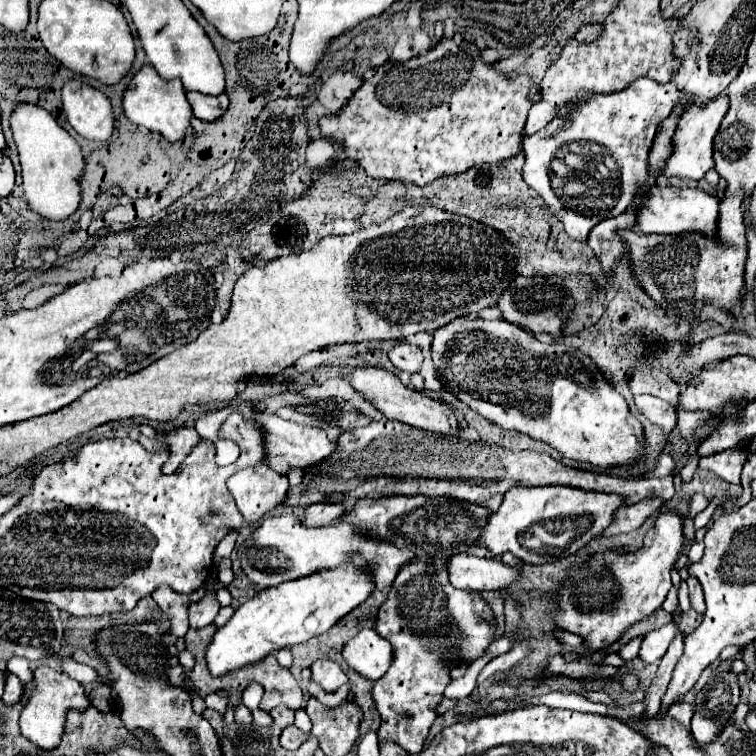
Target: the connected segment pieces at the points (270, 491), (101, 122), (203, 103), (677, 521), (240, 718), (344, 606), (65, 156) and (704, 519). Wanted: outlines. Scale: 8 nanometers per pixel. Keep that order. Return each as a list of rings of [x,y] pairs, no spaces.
[[[259,463],[231,475],[227,487],[241,515],[249,525],[255,525],[265,513],[273,511],[283,501],[289,481],[287,475],[273,473],[267,463]]]
[[[69,79],[61,91],[63,111],[71,127],[85,139],[105,141],[113,133],[113,111],[109,99],[81,79]]]
[[[187,91],[187,101],[191,103],[195,117],[205,119],[205,121],[219,119],[229,105],[227,93],[221,93],[221,97],[209,97],[209,95],[203,95],[203,93]]]
[[[667,509],[665,513],[661,513],[655,521],[655,527],[647,531],[645,539],[643,539],[643,547],[637,549],[635,553],[629,555],[617,555],[617,553],[599,553],[589,569],[591,571],[601,571],[601,569],[609,569],[619,585],[619,601],[615,605],[611,605],[609,611],[597,611],[597,613],[583,613],[579,611],[567,597],[569,597],[569,581],[563,583],[563,591],[561,591],[561,613],[555,617],[555,623],[559,629],[577,633],[585,639],[589,651],[601,651],[605,649],[609,643],[617,641],[625,629],[645,617],[649,617],[655,609],[661,607],[661,603],[667,597],[667,591],[671,587],[671,569],[675,565],[675,561],[679,559],[679,553],[683,549],[683,515],[675,513],[673,509]]]
[[[239,704],[234,709],[234,720],[236,723],[241,723],[249,727],[253,721],[252,713],[243,704]]]
[[[339,565],[339,569],[323,569],[319,573],[259,591],[255,597],[245,601],[223,627],[217,629],[207,649],[211,675],[225,675],[227,671],[261,661],[273,649],[293,647],[329,631],[341,617],[361,605],[373,589],[375,585],[371,585],[371,573],[355,569],[355,565]]]
[[[17,103],[11,111],[11,131],[19,151],[23,193],[33,211],[51,221],[67,219],[79,207],[79,175],[85,167],[77,141],[57,119],[37,103]]]
[[[711,501],[704,511],[695,516],[693,522],[696,531],[708,524],[714,514],[715,508],[720,503],[721,501]]]

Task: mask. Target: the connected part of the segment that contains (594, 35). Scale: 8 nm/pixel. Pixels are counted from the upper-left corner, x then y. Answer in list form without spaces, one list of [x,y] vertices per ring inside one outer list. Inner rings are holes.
[[[586,25],[583,26],[576,34],[575,39],[580,42],[591,43],[596,41],[602,33],[602,25]]]

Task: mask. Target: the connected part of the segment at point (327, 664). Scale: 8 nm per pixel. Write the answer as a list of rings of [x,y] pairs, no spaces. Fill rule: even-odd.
[[[329,659],[313,661],[311,673],[313,673],[313,681],[319,683],[325,691],[335,691],[347,681],[347,675],[343,673],[343,669]]]

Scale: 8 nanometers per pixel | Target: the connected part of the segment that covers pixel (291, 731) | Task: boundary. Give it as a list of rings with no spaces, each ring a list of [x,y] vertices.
[[[287,725],[287,729],[283,729],[281,733],[281,745],[285,749],[299,749],[301,743],[303,743],[303,733],[295,725]]]

